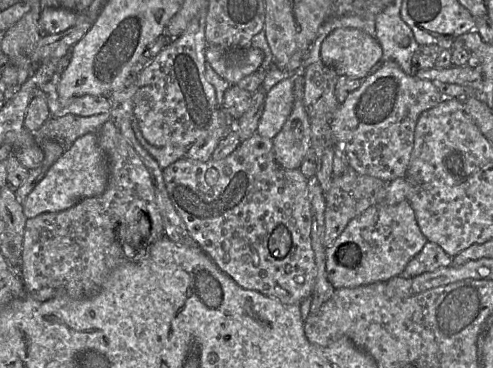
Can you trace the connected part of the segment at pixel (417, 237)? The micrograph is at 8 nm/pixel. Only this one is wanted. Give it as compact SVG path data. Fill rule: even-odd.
M408 200L394 205L377 204L352 219L333 244L326 248L326 272L328 281L335 289L355 288L375 282L386 282L399 276L408 262L417 255L427 243L421 232L415 212Z

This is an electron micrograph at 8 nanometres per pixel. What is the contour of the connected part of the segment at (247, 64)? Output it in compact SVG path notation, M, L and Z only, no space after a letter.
M207 46L205 49L206 62L231 86L258 71L263 58L263 51L252 47L241 52L226 51L218 46Z

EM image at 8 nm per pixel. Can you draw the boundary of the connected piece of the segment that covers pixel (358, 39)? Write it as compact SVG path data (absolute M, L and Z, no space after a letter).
M340 28L332 31L320 47L320 59L326 66L335 70L338 76L364 80L372 67L382 58L382 47L367 33L352 28Z

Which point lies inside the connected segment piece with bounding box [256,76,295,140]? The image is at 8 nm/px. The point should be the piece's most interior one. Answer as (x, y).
(279, 100)

